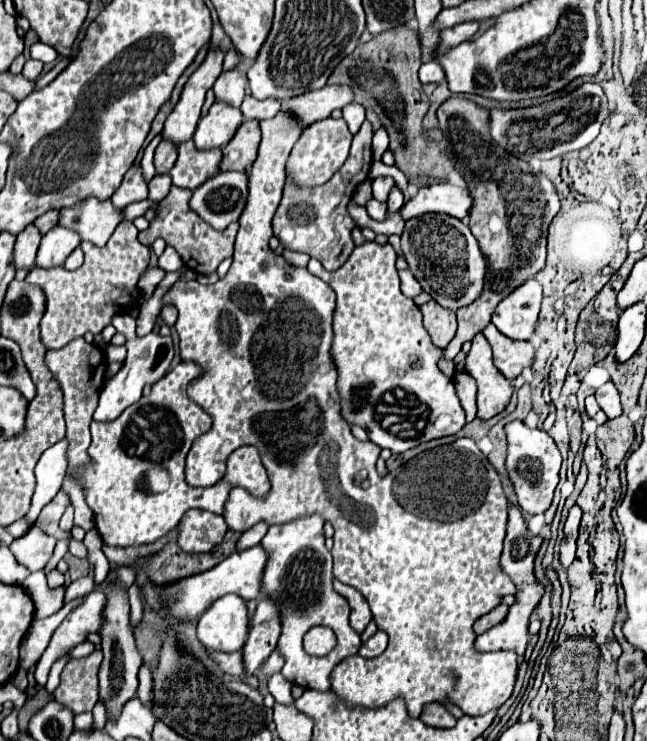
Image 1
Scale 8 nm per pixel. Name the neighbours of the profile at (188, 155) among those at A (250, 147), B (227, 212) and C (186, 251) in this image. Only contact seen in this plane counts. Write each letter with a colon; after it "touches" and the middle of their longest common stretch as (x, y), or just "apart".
A: touches (221, 160)
B: touches (206, 180)
C: touches (182, 186)

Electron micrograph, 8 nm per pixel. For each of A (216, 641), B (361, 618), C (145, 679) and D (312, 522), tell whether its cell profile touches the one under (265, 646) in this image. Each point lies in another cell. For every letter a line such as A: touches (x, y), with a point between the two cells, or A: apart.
A: touches (246, 635)
B: apart
C: apart
D: touches (279, 617)

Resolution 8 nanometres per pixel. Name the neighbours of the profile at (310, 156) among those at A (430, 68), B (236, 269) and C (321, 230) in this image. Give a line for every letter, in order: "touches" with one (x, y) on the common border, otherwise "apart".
A: apart
B: touches (290, 153)
C: touches (331, 176)

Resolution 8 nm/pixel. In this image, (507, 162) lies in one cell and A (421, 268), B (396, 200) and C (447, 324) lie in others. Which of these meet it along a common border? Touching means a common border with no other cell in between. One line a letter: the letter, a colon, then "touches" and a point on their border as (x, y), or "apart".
A: touches (478, 246)
B: apart
C: touches (455, 330)

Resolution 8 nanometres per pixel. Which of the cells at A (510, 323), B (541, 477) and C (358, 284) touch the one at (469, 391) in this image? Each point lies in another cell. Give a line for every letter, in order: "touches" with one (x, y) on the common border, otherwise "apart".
A: apart
B: apart
C: touches (459, 400)

